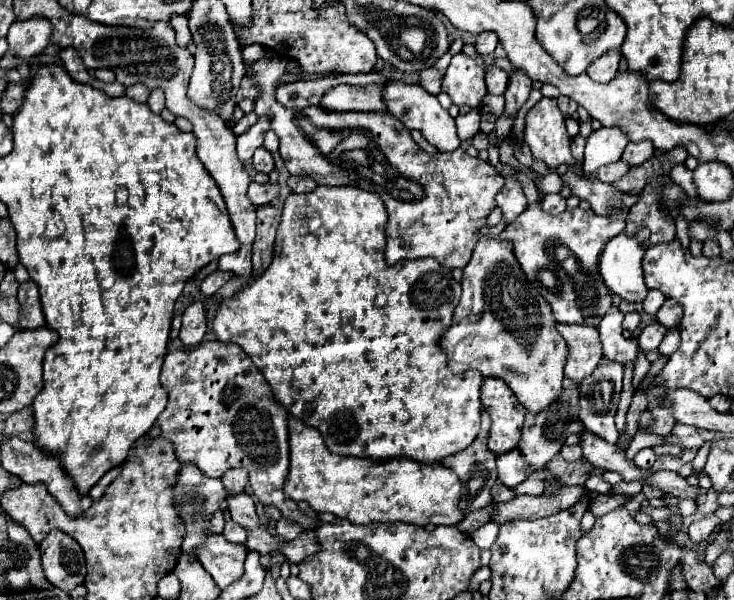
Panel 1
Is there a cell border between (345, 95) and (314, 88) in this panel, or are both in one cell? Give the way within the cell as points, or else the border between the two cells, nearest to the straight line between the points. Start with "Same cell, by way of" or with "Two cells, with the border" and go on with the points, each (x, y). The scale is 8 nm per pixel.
Two cells, with the border (320, 106), (323, 95), (326, 95), (327, 91), (330, 91), (333, 87), (338, 87), (342, 84), (351, 84), (354, 86), (386, 84)

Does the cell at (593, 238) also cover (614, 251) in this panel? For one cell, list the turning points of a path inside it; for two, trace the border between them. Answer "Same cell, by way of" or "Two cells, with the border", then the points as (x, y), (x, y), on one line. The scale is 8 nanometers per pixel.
Two cells, with the border (612, 294), (607, 289), (603, 277), (601, 277), (599, 259), (605, 245), (615, 235), (624, 232)

